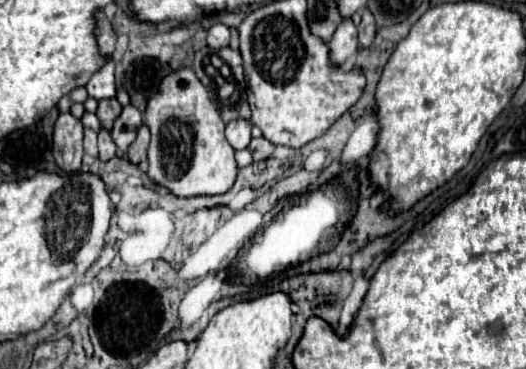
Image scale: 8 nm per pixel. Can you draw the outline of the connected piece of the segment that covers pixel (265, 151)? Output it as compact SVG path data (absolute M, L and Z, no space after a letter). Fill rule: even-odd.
M257 137L257 139L251 139L249 143L249 151L253 153L253 161L263 161L267 157L271 157L275 145L271 141L267 141L265 137Z

